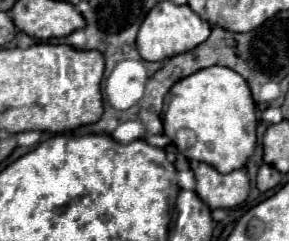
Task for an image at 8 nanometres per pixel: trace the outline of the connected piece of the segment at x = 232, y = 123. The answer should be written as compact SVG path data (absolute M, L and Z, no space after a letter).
M206 67L174 83L164 97L162 123L164 135L172 139L176 139L178 131L192 131L196 141L184 151L186 159L208 163L222 173L242 169L256 147L256 113L250 89L228 67Z

